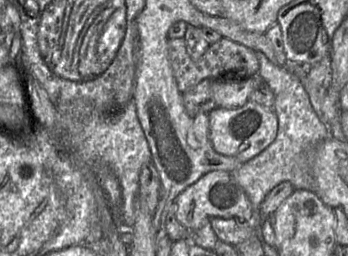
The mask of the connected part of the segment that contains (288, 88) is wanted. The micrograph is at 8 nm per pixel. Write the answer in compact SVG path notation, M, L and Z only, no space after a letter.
M256 51L256 55L260 63L257 75L268 84L275 95L274 112L278 118L278 131L276 138L267 148L242 164L232 174L257 211L265 196L284 181L290 182L295 189L314 191L312 152L330 137L330 132L314 110L299 79L286 69L274 65L263 52Z

